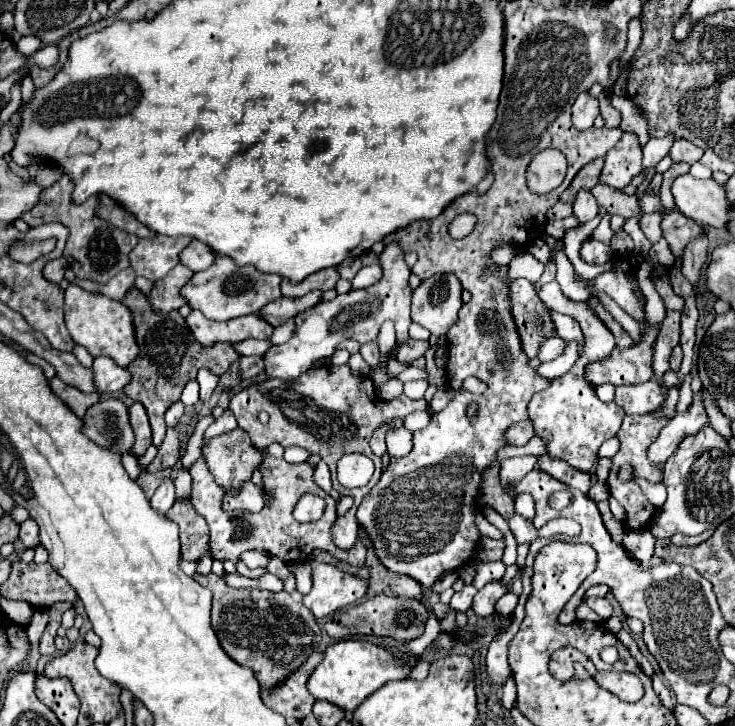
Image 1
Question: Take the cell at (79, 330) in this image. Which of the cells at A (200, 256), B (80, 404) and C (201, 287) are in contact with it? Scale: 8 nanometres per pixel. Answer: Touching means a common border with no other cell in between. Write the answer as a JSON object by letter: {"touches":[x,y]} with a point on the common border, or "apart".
{"A":"apart","B":"apart","C":"apart"}

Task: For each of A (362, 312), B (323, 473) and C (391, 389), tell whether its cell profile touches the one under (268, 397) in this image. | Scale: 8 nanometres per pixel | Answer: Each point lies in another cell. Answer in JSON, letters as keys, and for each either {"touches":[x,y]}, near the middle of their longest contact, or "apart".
{"A":{"touches":[291,379]},"B":{"touches":[330,477]},"C":{"touches":[387,399]}}

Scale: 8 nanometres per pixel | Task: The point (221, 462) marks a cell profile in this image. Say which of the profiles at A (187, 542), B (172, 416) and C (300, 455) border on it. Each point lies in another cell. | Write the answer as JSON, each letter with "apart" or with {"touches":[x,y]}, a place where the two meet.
{"A":"apart","B":"apart","C":"apart"}

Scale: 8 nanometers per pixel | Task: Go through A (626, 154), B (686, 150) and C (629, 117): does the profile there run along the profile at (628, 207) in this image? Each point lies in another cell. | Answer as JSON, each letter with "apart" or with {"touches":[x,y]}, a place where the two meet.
{"A":{"touches":[610,186]},"B":"apart","C":"apart"}

